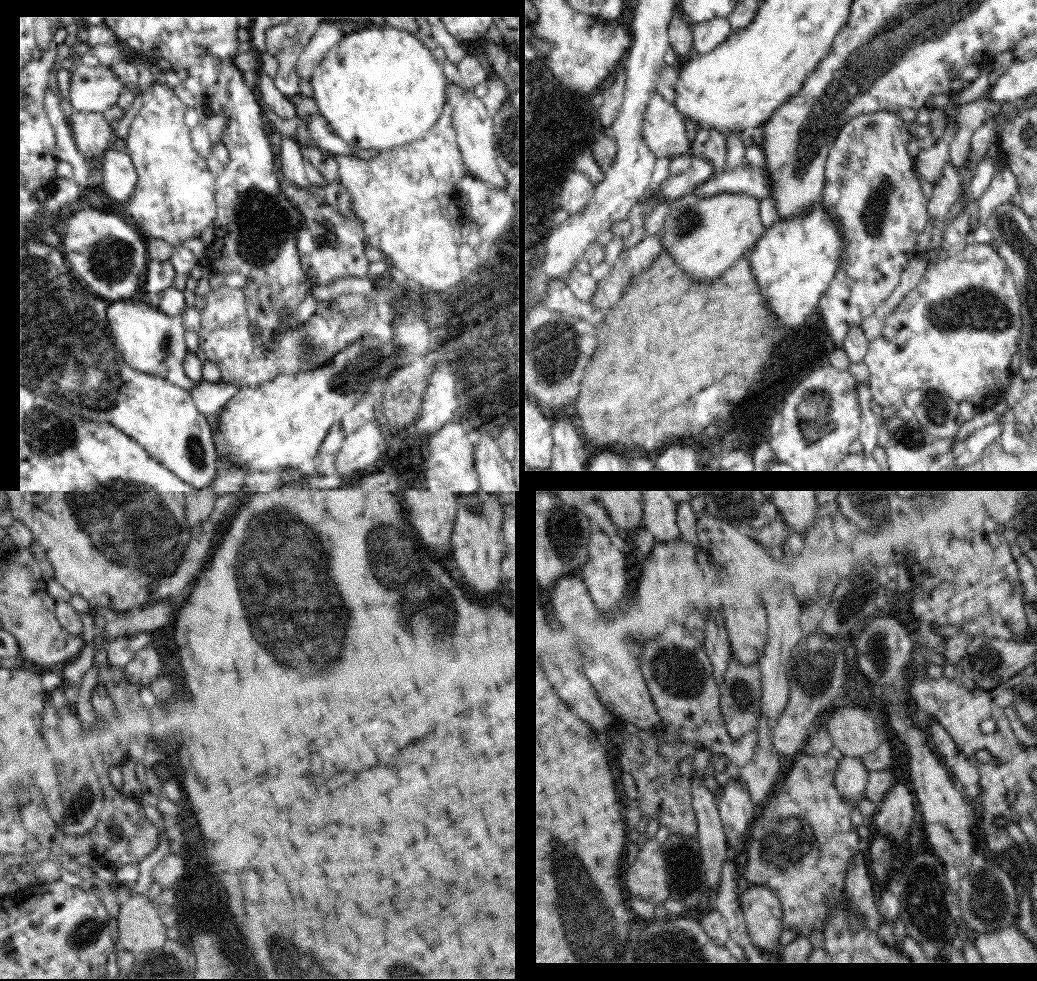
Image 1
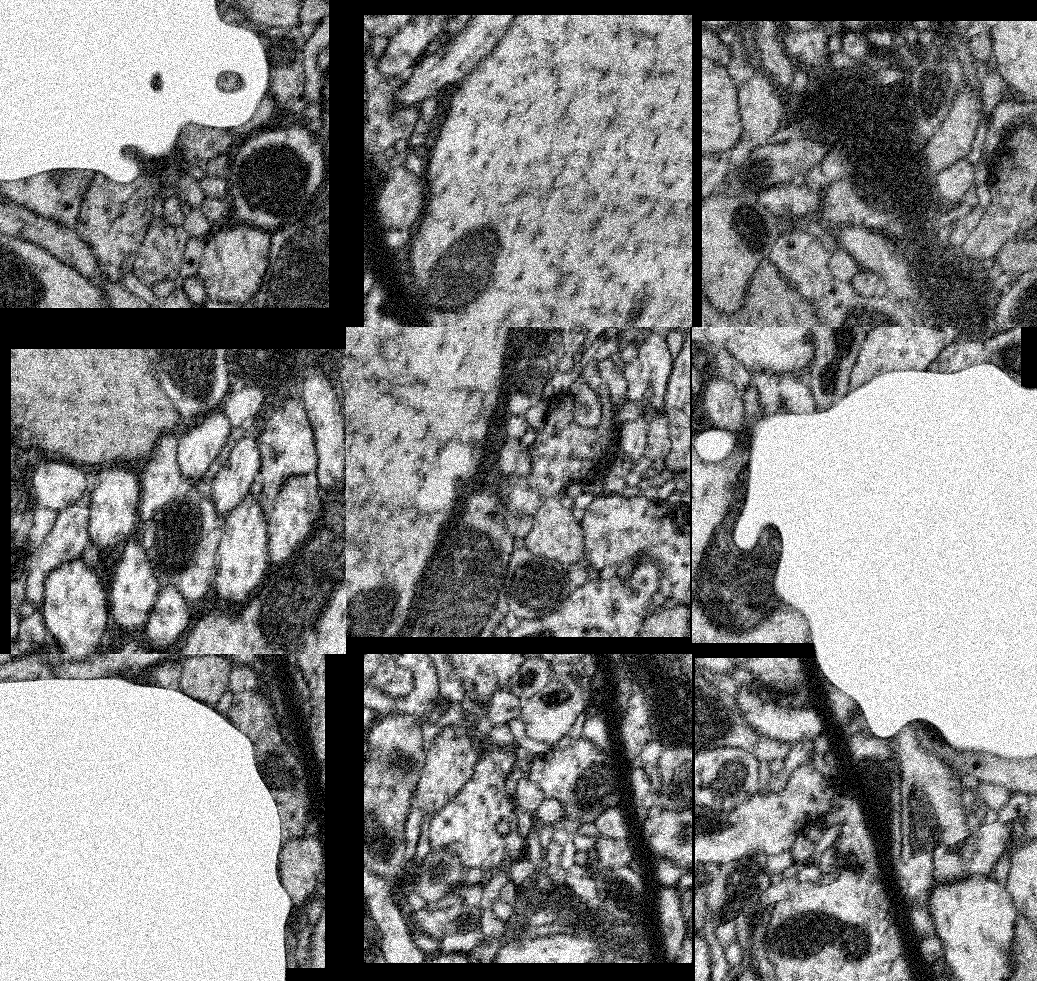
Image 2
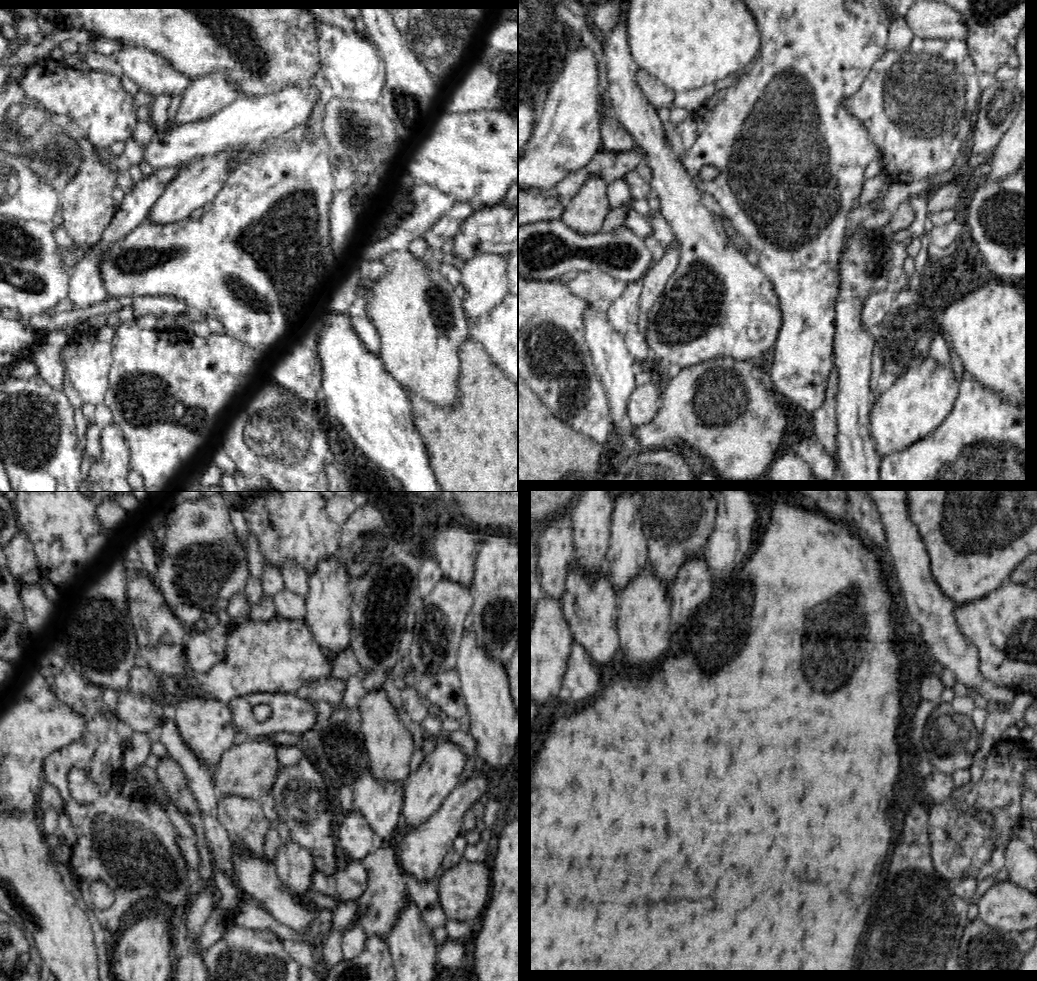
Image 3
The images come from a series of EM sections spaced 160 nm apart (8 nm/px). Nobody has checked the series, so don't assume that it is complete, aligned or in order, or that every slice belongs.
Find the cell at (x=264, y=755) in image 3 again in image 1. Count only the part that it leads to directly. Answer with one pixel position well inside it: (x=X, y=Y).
(x=853, y=734)

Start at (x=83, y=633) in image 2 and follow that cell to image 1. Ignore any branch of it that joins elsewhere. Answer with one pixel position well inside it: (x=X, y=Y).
(x=672, y=585)

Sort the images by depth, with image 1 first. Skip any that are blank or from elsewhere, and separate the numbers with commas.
1, 2, 3

